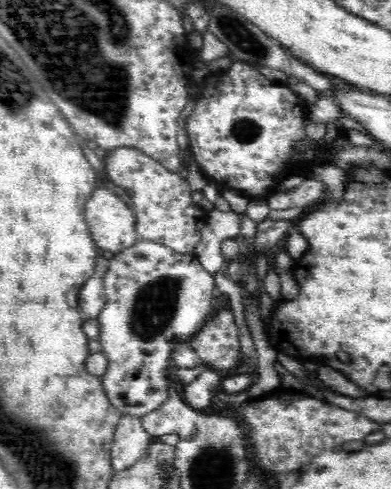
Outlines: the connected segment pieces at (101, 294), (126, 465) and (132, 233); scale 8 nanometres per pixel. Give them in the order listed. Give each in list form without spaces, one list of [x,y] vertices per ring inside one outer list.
[[[103,257],[97,258],[94,274],[82,285],[78,293],[78,304],[84,320],[97,318],[106,304],[106,293],[103,276],[109,267],[109,260]]]
[[[124,415],[115,428],[111,446],[113,470],[120,473],[136,465],[147,454],[153,440],[144,429],[140,417]]]
[[[94,190],[86,202],[86,224],[94,244],[113,253],[136,244],[135,212],[127,198],[116,190]]]

